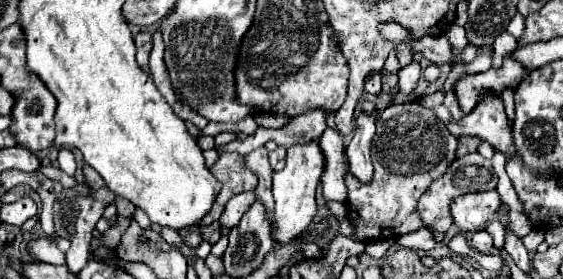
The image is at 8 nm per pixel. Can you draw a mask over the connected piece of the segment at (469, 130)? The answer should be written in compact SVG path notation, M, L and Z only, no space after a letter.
M492 91L482 93L478 105L460 123L456 123L452 119L446 105L436 105L436 107L432 107L432 111L446 125L446 129L452 135L456 135L456 137L476 135L476 137L492 143L492 147L500 149L504 155L514 155L512 133L506 125L508 117L504 113L504 103L496 93L492 93Z

